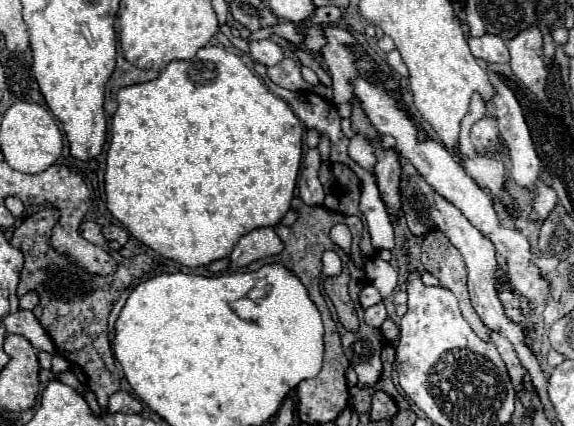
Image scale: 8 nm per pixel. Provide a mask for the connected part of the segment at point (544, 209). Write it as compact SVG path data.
M536 183L536 201L534 201L534 213L532 219L546 219L552 209L558 205L558 195L552 187L544 183Z

